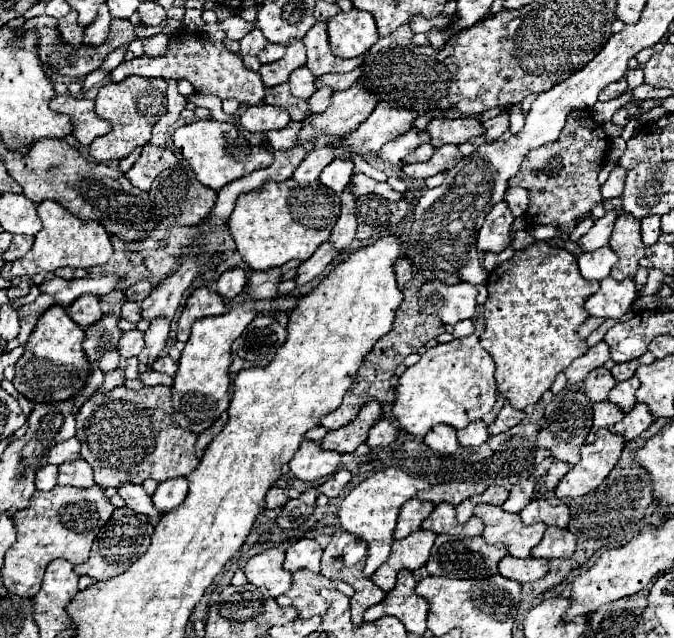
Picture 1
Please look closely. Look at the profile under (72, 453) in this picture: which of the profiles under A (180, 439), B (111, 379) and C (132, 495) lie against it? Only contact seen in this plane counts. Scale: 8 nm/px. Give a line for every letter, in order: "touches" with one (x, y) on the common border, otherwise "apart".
A: touches (80, 445)
B: apart
C: apart

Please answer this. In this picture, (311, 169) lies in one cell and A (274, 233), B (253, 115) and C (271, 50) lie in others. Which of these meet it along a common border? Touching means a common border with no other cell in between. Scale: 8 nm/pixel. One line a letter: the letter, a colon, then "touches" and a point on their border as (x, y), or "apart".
A: touches (303, 183)
B: apart
C: apart

